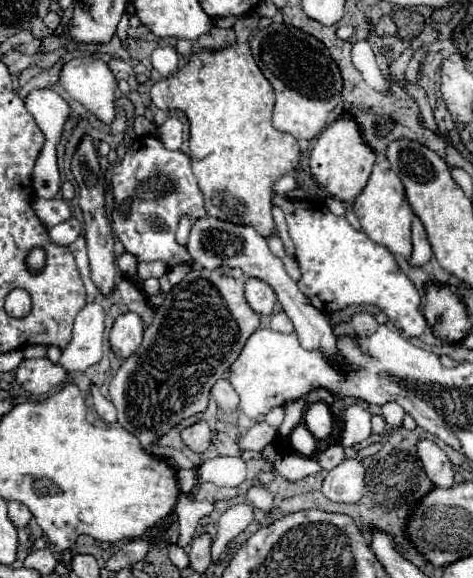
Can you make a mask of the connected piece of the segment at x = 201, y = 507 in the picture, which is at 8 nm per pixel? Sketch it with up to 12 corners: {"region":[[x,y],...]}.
{"region":[[179,496],[175,514],[179,522],[179,546],[187,546],[213,502],[191,502]]}

